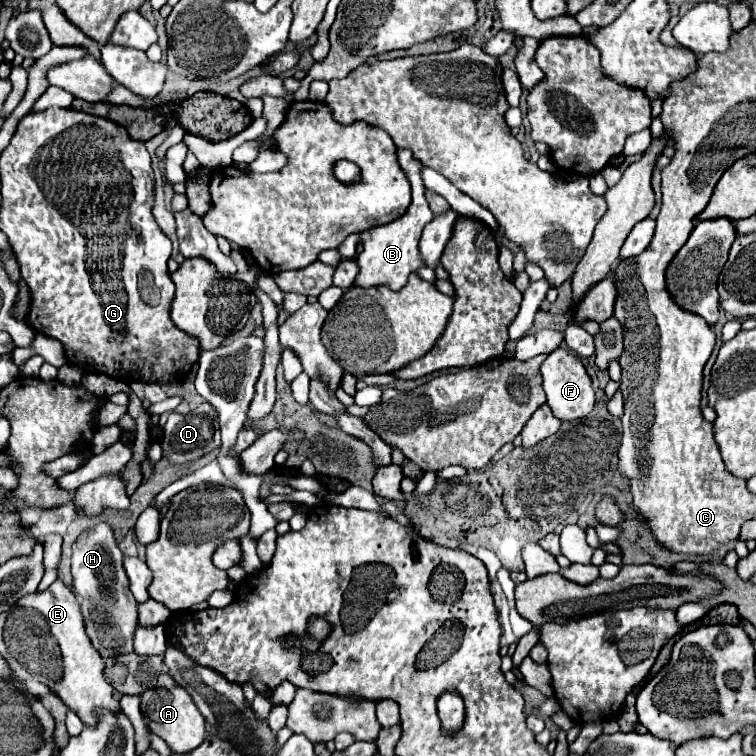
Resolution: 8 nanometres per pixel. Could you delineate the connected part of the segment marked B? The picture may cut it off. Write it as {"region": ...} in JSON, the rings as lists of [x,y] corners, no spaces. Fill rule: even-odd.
{"region":[[[402,148],[396,150],[396,156],[398,156],[398,162],[406,170],[406,176],[412,184],[412,204],[404,216],[400,216],[398,220],[388,222],[384,226],[372,228],[364,236],[364,250],[356,256],[356,262],[360,266],[360,274],[356,276],[354,286],[358,286],[358,288],[372,288],[372,286],[386,284],[390,290],[396,292],[406,284],[406,280],[412,272],[416,272],[418,268],[424,266],[424,260],[420,258],[420,250],[418,250],[418,240],[420,240],[422,228],[434,218],[434,214],[430,212],[428,202],[424,198],[424,184],[420,178],[422,164],[412,156],[412,152],[402,150]]]}

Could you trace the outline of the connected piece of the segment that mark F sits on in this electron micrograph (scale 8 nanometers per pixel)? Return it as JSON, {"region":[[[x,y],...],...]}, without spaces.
{"region":[[[556,348],[542,364],[542,378],[544,378],[544,392],[548,396],[548,406],[552,408],[554,416],[562,422],[572,422],[572,420],[580,420],[586,418],[592,408],[594,408],[594,388],[592,388],[592,380],[586,374],[584,364],[580,362],[580,358],[564,348]]]}

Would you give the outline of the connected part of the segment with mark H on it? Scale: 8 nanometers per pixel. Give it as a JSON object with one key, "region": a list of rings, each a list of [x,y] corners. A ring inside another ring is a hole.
{"region":[[[98,524],[78,536],[72,546],[74,594],[84,614],[86,632],[102,658],[116,658],[132,652],[134,630],[138,626],[138,604],[128,590],[128,576],[122,566],[122,552],[108,524]]]}

